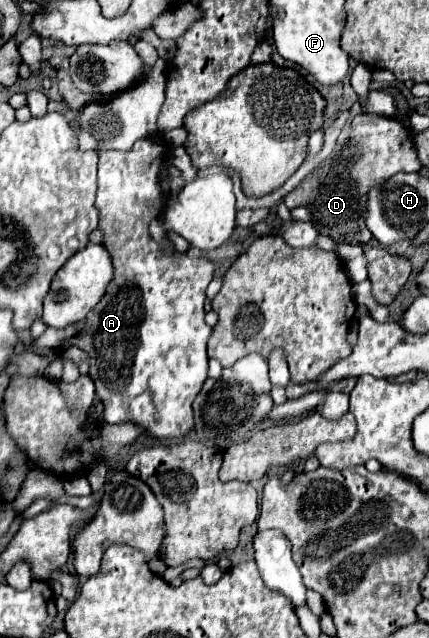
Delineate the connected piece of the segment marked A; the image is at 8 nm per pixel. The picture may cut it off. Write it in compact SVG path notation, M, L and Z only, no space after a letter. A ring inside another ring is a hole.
M139 139L135 143L135 147L131 151L99 151L99 189L97 189L97 201L95 201L95 207L99 209L99 229L105 233L105 239L103 239L103 245L107 247L107 251L111 253L113 257L113 267L115 267L115 277L113 281L109 283L107 287L107 293L103 295L103 299L95 305L95 309L91 311L91 315L87 315L85 321L79 321L79 323L73 323L65 329L51 329L47 327L47 331L33 341L33 349L65 349L65 347L79 347L83 349L87 355L89 355L89 377L95 381L95 391L99 393L99 397L103 399L103 405L105 405L105 421L107 423L135 423L139 427L143 427L151 437L157 437L157 439L183 439L191 427L193 427L193 411L191 411L191 403L193 399L197 397L197 393L201 391L205 379L207 379L207 339L211 335L211 327L203 321L205 317L205 289L209 285L209 281L213 279L213 271L215 271L215 265L205 259L205 257L197 257L193 251L189 253L179 253L175 251L173 243L165 237L163 241L153 241L151 235L149 235L149 223L159 217L159 213L163 211L165 207L165 195L159 187L159 175L161 175L161 169L163 169L163 161L169 161L169 151L161 145L161 143L153 143L149 139Z

